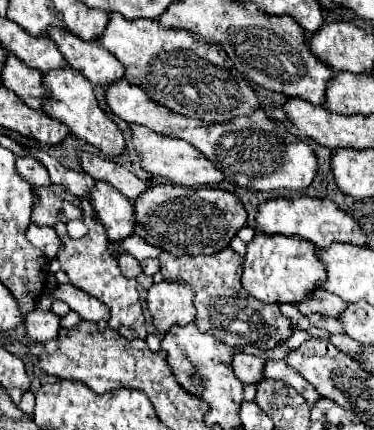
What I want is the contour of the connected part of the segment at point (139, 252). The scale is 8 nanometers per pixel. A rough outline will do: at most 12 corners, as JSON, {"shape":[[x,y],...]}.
{"shape":[[135,234],[125,238],[125,246],[137,260],[157,258],[159,250],[141,242]]}

